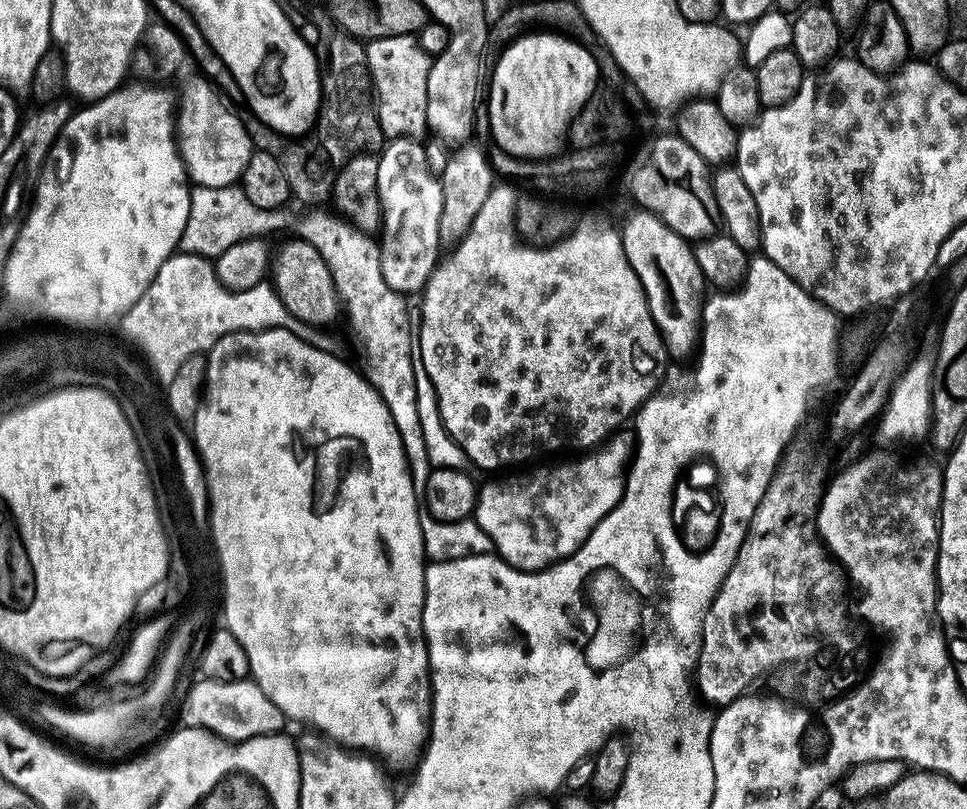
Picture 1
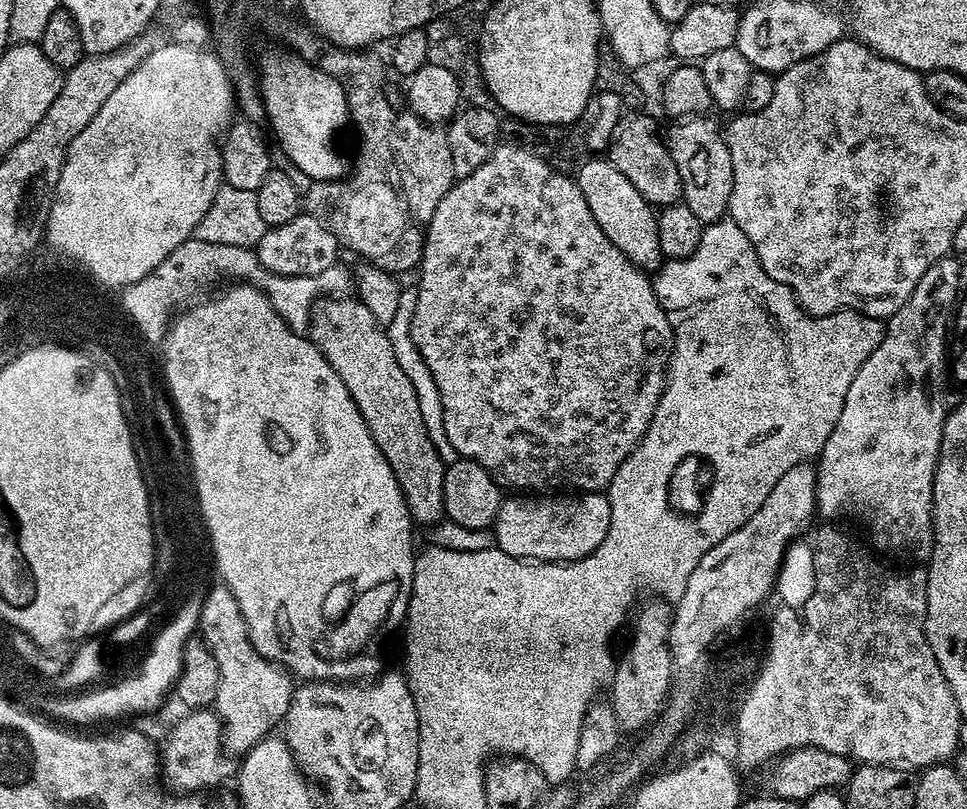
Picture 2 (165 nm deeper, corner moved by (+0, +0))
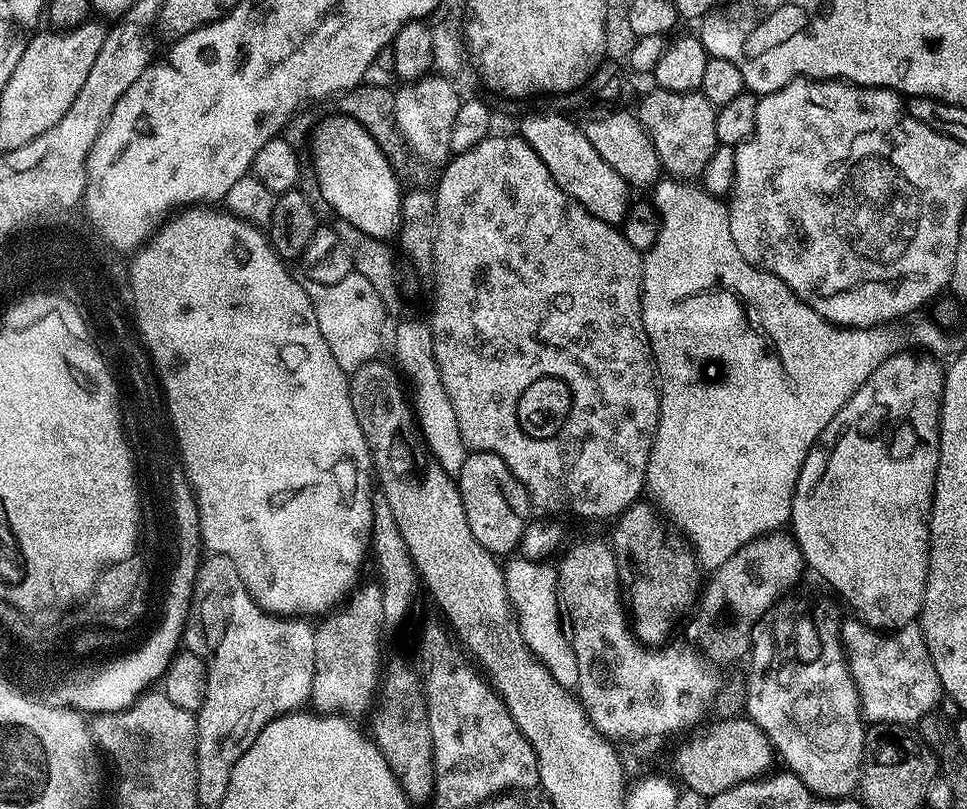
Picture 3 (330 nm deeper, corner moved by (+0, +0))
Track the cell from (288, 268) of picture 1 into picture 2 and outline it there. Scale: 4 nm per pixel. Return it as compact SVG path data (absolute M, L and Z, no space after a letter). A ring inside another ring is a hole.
M324 298L312 309L312 321L308 323L306 333L312 345L330 362L334 374L342 378L342 386L350 394L354 406L362 414L374 442L382 450L386 462L390 462L390 470L394 470L394 478L398 478L398 486L406 498L408 512L417 525L431 526L441 523L444 516L444 499L442 498L442 482L444 481L445 462L434 450L434 442L430 442L430 434L426 434L426 422L422 422L422 409L418 406L418 394L414 394L414 386L410 378L402 374L402 366L398 366L398 358L394 358L394 346L390 346L390 338L385 325L379 324L366 310L366 306L350 298Z

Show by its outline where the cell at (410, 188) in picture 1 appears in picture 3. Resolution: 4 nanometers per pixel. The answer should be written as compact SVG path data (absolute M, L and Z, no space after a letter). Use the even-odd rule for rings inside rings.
M429 74L412 83L401 83L395 89L394 118L404 143L417 161L443 166L453 155L450 130L454 130L454 114L458 114L461 97L450 82L439 74Z

